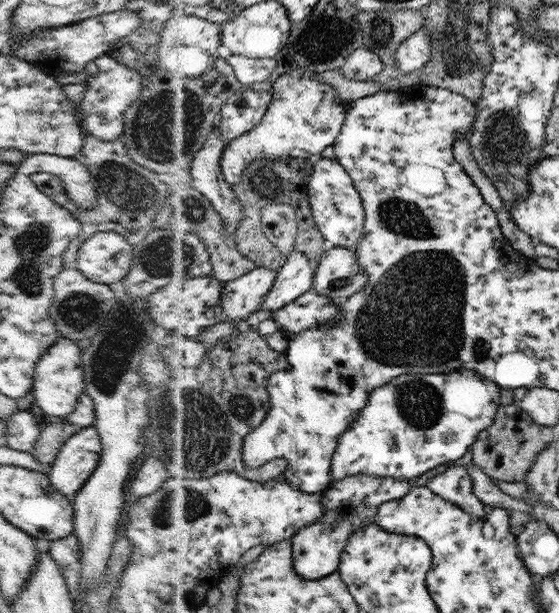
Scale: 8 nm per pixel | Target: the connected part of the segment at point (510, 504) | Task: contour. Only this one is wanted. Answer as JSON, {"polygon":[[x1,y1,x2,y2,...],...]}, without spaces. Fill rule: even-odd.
{"polygon":[[473,462,468,465,467,471,473,481,472,489,478,496,478,499,480,499,486,507,500,506,509,511,516,510,526,512,532,516,532,507,521,499,506,495,506,493,498,488,498,486,492,482,492,479,490,479,483,471,479,470]]}

